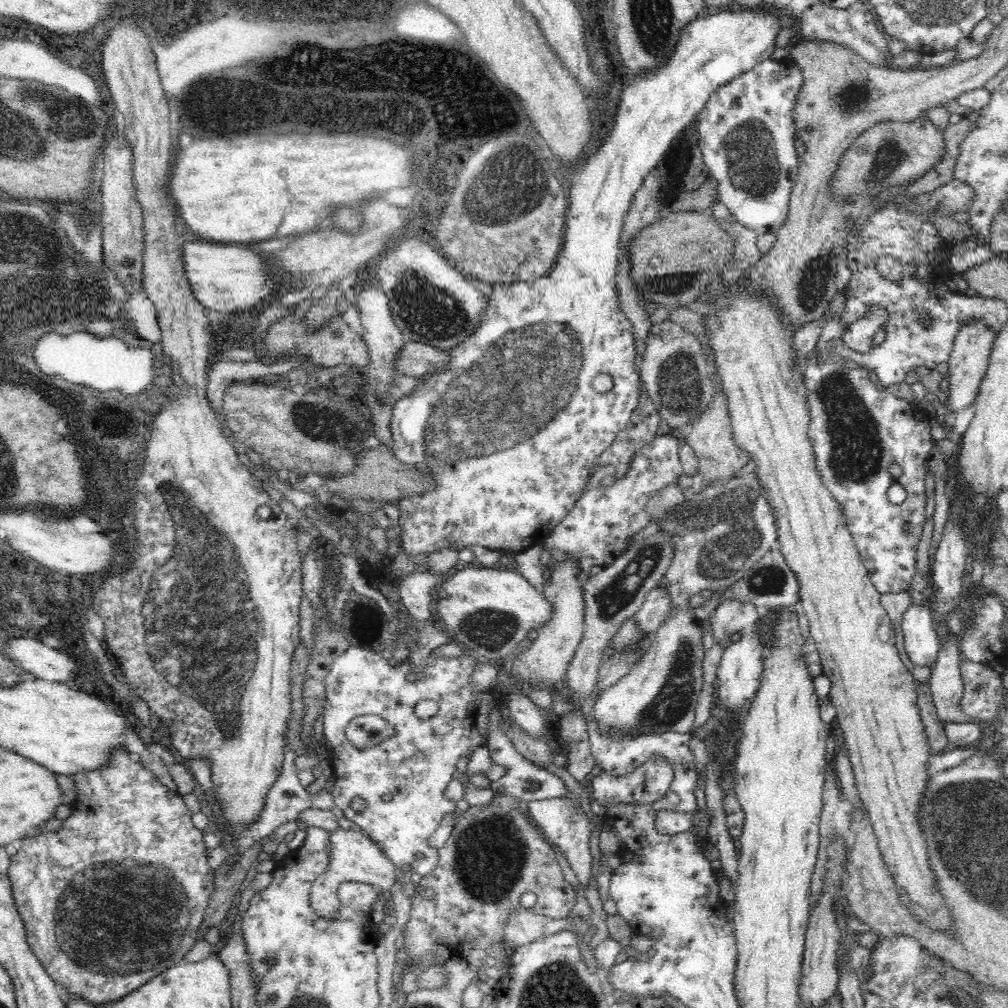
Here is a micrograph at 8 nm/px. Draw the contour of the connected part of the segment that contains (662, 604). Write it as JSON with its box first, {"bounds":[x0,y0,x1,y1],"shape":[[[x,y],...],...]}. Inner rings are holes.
{"bounds":[634,584,674,635],"shape":[[[662,584],[648,592],[644,604],[634,616],[635,624],[638,624],[644,635],[655,634],[671,618],[670,612],[674,612],[672,597]]]}

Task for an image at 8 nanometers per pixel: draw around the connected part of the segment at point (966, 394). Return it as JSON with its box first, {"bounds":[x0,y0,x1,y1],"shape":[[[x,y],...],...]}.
{"bounds":[946,319,996,414],"shape":[[[970,319],[959,326],[950,354],[949,372],[946,374],[950,383],[946,407],[950,414],[964,410],[968,405],[975,402],[976,396],[978,396],[978,388],[980,388],[980,384],[982,384],[984,376],[986,376],[993,342],[996,337],[996,331],[988,327],[982,320]]]}

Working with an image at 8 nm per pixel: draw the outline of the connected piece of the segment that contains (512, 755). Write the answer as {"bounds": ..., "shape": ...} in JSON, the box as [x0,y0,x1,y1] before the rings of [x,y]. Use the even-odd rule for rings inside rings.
{"bounds":[487,709,569,806],"shape":[[[494,709],[490,712],[487,720],[487,746],[493,762],[505,766],[507,771],[505,772],[506,775],[500,780],[492,782],[490,786],[492,792],[504,791],[504,793],[508,793],[508,795],[512,795],[512,797],[518,799],[524,806],[530,804],[532,800],[566,797],[569,794],[569,790],[566,788],[565,783],[553,773],[536,767],[532,761],[526,760],[524,755],[520,754],[518,749],[512,744],[512,741],[508,739],[508,735],[504,733],[500,722],[500,713],[498,713],[498,709]]]}

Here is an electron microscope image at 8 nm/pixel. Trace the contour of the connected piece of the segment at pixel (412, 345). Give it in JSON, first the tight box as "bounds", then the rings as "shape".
{"bounds":[395,341,449,376],"shape":[[[407,341],[403,344],[401,353],[397,356],[395,369],[400,375],[421,376],[441,372],[449,361],[447,351],[422,344],[416,341]]]}

